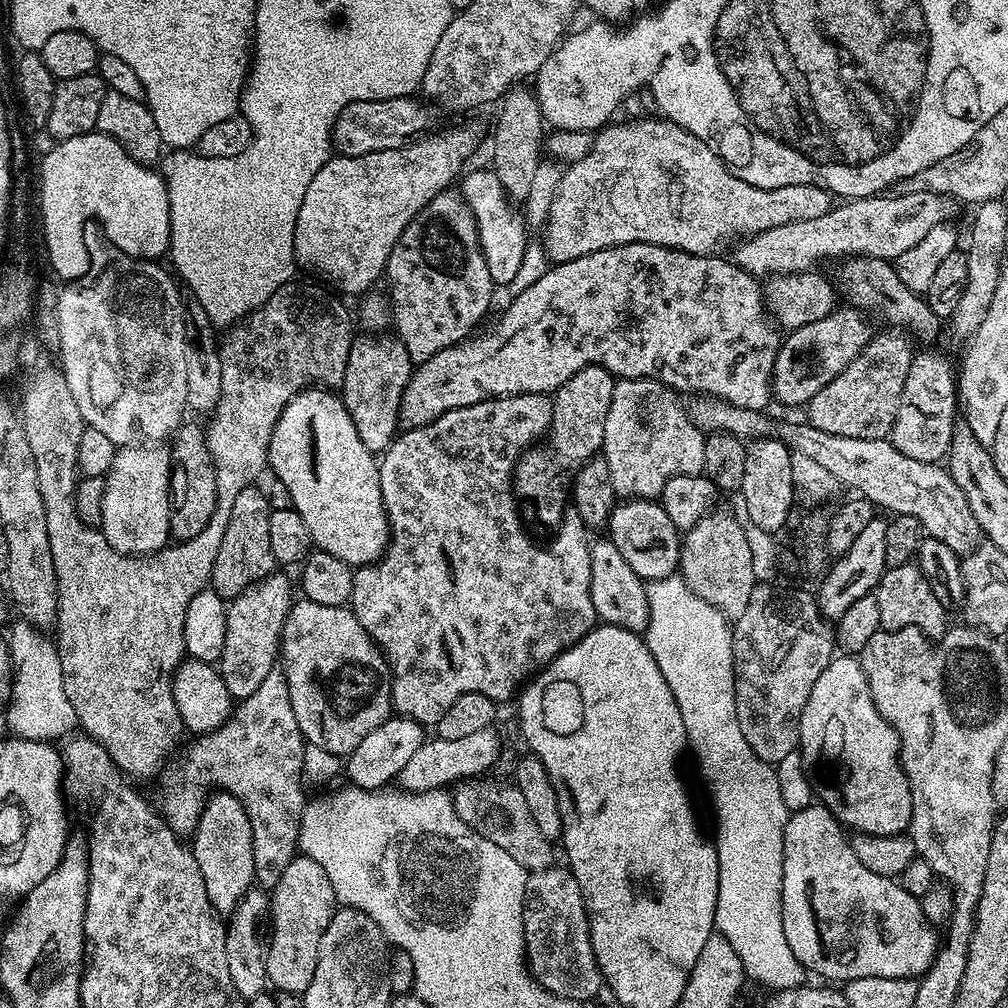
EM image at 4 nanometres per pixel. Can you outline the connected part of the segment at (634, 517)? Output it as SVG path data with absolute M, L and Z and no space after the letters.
M628 498L617 503L608 520L606 536L614 542L614 546L618 546L618 554L626 558L630 570L634 570L641 580L651 582L677 575L682 532L674 526L674 522L670 522L670 514L666 514L666 510L656 500Z

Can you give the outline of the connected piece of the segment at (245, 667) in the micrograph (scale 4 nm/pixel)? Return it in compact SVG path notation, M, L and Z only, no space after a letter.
M277 570L272 575L262 578L257 584L252 584L244 591L241 596L237 596L235 600L228 604L228 613L226 614L226 646L222 646L222 654L218 661L218 667L222 674L222 682L226 682L226 690L230 690L230 694L237 701L246 699L250 694L254 694L254 690L258 690L258 686L262 686L262 681L265 680L266 674L270 674L270 670L277 667L278 657L280 656L280 641L284 635L284 619L288 617L289 610L292 609L294 603L294 595L292 596L292 588L294 592L294 584L287 580L282 574L283 571Z

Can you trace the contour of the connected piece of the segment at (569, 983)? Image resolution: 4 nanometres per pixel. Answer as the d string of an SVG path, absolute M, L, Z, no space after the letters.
M567 867L528 872L524 895L524 955L532 977L556 996L587 1002L605 987L604 975L596 965L594 946L590 942L582 890Z

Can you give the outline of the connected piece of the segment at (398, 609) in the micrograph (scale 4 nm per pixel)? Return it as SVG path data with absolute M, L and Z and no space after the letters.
M527 392L517 396L495 396L492 400L483 400L474 406L450 410L426 426L401 431L379 457L382 500L390 529L388 546L375 564L366 564L353 571L350 607L358 622L362 622L362 630L366 630L368 637L379 646L390 665L392 706L399 715L408 716L425 726L435 726L442 714L446 714L446 710L450 710L450 706L462 698L462 694L481 692L486 694L486 698L497 702L508 700L512 695L513 699L525 682L547 668L555 656L562 655L596 627L598 617L594 610L594 598L590 598L590 530L582 518L578 518L576 511L569 510L565 512L560 527L555 529L552 548L539 548L528 537L520 521L521 509L514 495L514 462L520 459L522 450L533 447L547 433L551 424L551 395Z

